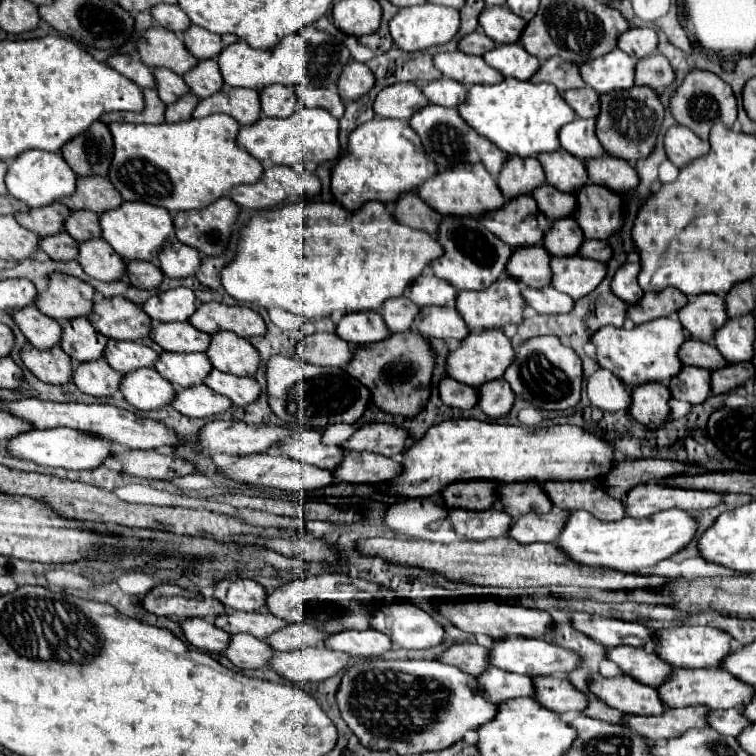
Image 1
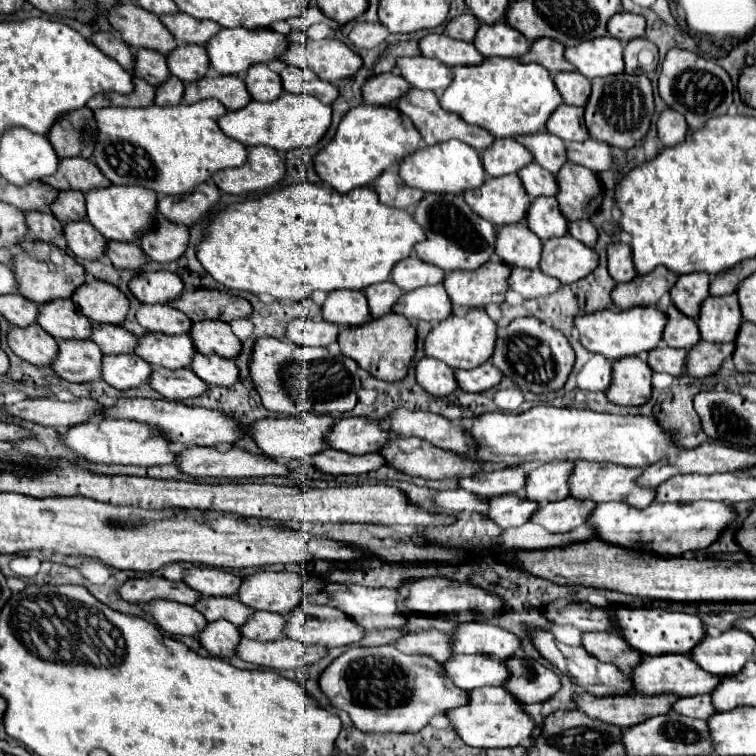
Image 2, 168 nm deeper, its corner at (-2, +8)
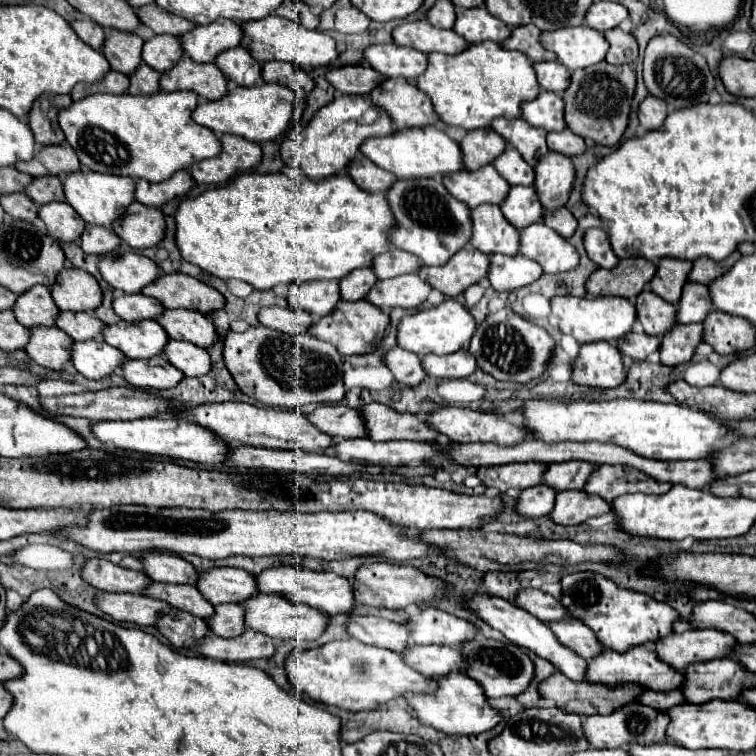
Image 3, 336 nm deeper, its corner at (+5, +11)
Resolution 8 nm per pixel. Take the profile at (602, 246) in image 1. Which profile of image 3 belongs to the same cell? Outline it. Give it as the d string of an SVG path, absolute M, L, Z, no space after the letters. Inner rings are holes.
M561 208L557 212L545 212L543 222L549 228L553 228L555 232L559 232L563 238L573 236L573 232L577 230L577 220L575 220L575 216L567 208Z

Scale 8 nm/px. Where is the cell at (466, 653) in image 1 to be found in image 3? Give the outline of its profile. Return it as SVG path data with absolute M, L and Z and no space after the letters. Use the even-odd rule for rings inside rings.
M351 616L347 632L363 644L389 648L395 652L405 652L409 646L409 632L405 632L403 624L395 624L377 616Z

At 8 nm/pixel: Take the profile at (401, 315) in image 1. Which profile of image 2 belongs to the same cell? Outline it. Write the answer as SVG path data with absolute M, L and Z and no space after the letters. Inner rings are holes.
M384 281L384 283L374 283L364 289L366 299L368 299L368 309L372 317L380 317L392 311L392 303L400 299L400 293L404 293L396 283Z

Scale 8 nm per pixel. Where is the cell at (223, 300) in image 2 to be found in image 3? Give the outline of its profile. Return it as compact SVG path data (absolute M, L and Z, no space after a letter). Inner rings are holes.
M163 274L143 290L145 296L157 298L165 308L189 308L211 314L225 306L221 294L187 274Z

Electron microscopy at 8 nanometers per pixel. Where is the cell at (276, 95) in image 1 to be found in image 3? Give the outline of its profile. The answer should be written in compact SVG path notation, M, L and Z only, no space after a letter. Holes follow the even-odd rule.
M233 48L233 50L221 52L217 56L215 64L221 68L225 78L233 86L249 88L249 86L263 84L263 80L261 80L261 62L253 60L253 56L249 56L249 52L245 48Z

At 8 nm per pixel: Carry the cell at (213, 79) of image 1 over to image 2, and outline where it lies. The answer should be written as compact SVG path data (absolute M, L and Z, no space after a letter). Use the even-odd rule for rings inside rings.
M178 45L166 55L168 69L174 77L178 77L182 83L200 79L208 71L208 55L206 49L200 45Z

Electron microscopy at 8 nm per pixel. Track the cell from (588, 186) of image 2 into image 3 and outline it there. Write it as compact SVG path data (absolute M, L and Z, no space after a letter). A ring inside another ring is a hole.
M547 152L535 166L535 190L545 210L563 208L571 196L575 168L569 156Z

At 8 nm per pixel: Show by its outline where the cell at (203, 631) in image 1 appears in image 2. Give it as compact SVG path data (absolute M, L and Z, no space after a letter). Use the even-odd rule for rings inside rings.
M154 599L148 603L148 613L152 619L170 635L190 635L194 637L200 627L204 627L206 619L192 605Z

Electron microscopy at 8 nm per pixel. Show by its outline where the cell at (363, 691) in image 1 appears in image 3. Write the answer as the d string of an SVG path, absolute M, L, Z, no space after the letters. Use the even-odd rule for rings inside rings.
M359 640L329 642L307 652L293 652L287 660L289 680L311 700L337 706L349 712L379 710L389 700L405 696L405 692L435 692L437 682L409 668L399 652L365 646Z

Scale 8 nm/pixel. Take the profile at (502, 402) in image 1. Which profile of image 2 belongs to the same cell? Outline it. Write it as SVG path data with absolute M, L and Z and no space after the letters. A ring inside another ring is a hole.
M490 361L478 365L476 369L454 369L454 377L456 383L460 385L460 389L470 391L470 393L480 393L480 391L488 391L492 387L498 385L498 381L502 379L500 371L496 371L496 367L492 367Z

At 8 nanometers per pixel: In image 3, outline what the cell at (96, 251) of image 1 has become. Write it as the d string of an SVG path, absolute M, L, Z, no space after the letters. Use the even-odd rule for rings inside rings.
M51 202L39 208L39 218L45 222L47 232L59 242L77 242L85 230L85 220L65 202Z

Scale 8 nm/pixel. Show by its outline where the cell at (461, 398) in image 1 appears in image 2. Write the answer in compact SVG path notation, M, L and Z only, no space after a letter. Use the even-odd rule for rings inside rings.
M422 357L420 361L416 361L414 373L416 383L434 397L444 397L458 387L454 371L446 363L440 363L438 359L432 357Z

